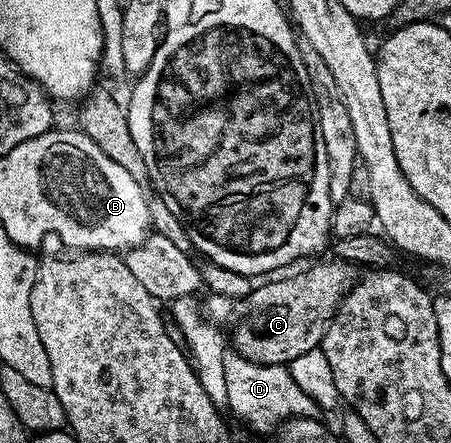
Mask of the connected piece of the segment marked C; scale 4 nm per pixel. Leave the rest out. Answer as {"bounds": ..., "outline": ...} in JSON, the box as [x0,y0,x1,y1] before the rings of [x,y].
{"bounds":[233,262,356,365],"outline":[[[333,262],[318,263],[307,271],[298,271],[295,275],[288,276],[287,279],[274,277],[269,281],[259,282],[262,284],[246,299],[246,316],[233,324],[233,351],[260,365],[289,365],[308,350],[321,348],[324,333],[334,320],[342,298],[356,282],[355,264]]]}

